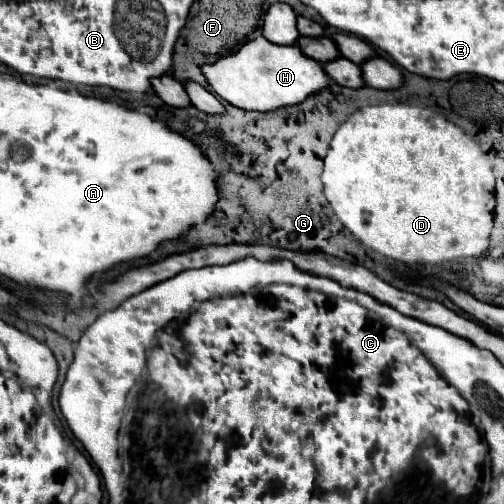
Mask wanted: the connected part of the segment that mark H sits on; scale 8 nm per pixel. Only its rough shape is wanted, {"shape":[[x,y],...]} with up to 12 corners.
{"shape":[[262,36],[204,64],[218,98],[268,112],[330,84],[296,44]]}

